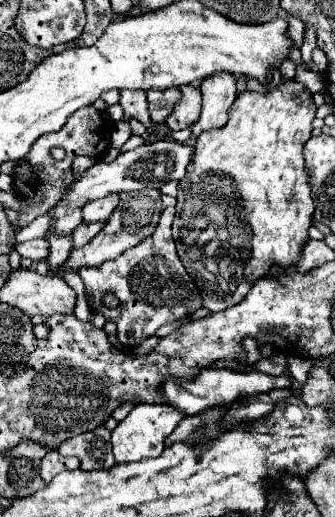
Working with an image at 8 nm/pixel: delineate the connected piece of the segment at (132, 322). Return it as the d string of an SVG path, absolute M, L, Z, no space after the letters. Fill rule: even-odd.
M166 208L160 216L160 222L152 238L142 240L142 244L134 248L128 248L128 252L124 252L116 260L108 260L96 268L82 268L82 272L78 272L86 286L86 294L90 296L88 300L90 310L102 314L106 320L116 324L120 344L136 346L142 340L154 336L160 326L186 318L202 308L200 290L188 276L186 268L182 266L176 254L176 246L172 240L174 214L176 214L174 208ZM108 290L114 292L120 300L120 306L114 310L102 304L102 294ZM130 330L132 336L128 336Z

